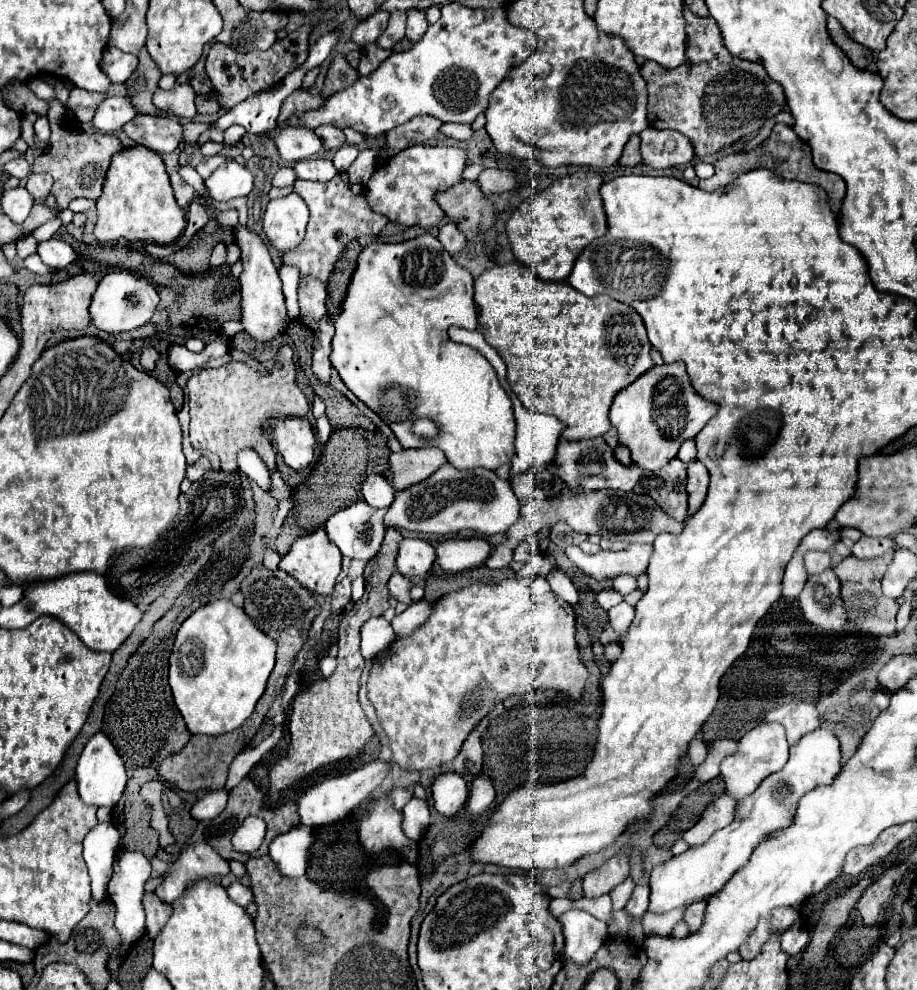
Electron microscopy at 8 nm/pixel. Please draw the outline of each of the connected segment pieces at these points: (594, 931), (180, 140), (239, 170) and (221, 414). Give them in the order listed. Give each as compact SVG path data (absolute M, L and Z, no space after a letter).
M569 910L559 916L565 936L565 960L577 966L589 964L595 952L609 938L607 924L581 910Z
M139 114L129 124L125 124L123 132L141 146L155 150L159 154L173 152L181 144L187 144L183 136L183 126L177 116L149 116Z
M225 160L207 180L211 196L219 202L227 202L239 196L249 196L253 190L253 174L237 164L235 160Z
M283 344L277 350L275 364L267 376L261 376L247 364L231 360L221 368L203 368L187 380L189 412L191 412L191 442L197 450L213 450L221 458L221 470L239 470L237 452L253 448L267 470L275 472L275 452L265 436L265 420L269 416L305 416L311 410L305 394L295 382L295 364L291 346Z

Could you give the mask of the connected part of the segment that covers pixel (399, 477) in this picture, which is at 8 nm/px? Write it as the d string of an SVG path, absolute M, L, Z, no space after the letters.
M433 446L393 452L389 456L389 466L391 466L389 480L395 490L409 488L409 486L425 480L425 476L431 476L445 462L447 462L445 454Z

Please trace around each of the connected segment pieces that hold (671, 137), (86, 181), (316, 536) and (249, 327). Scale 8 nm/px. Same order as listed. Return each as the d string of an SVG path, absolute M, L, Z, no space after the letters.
M645 128L641 132L641 154L649 168L673 168L689 164L695 150L689 138L679 132Z
M51 100L51 108L48 109L47 118L51 124L51 138L49 138L49 150L35 158L33 172L47 172L53 176L53 188L51 194L57 198L59 208L65 210L67 204L73 198L89 198L97 200L101 194L101 186L105 182L105 174L111 162L111 156L123 150L121 142L113 134L101 134L101 132L71 132L61 126L61 120L66 110L58 100Z
M317 528L315 532L301 536L293 542L291 550L283 556L279 568L285 570L287 574L291 574L295 580L299 580L301 584L305 584L313 594L331 594L335 580L341 572L341 552L339 548L327 538L327 532L323 528Z
M237 224L233 228L235 234L235 242L241 248L241 262L243 262L243 272L239 276L239 284L241 284L241 310L243 310L243 332L247 332L255 342L263 344L273 340L277 334L283 334L287 324L289 324L289 316L287 316L287 306L285 306L285 296L281 292L281 278L279 278L279 270L271 258L269 246L265 244L265 240L255 234L249 226L241 226Z

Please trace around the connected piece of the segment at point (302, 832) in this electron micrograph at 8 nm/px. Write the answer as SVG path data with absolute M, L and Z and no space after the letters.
M299 824L289 832L273 838L273 842L269 844L269 856L273 858L283 876L299 878L307 872L311 844L311 828Z

